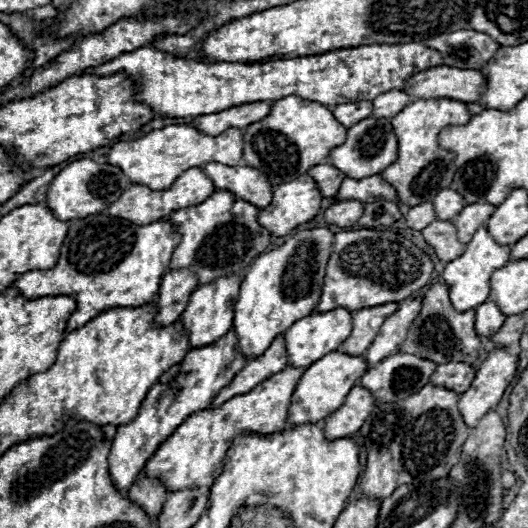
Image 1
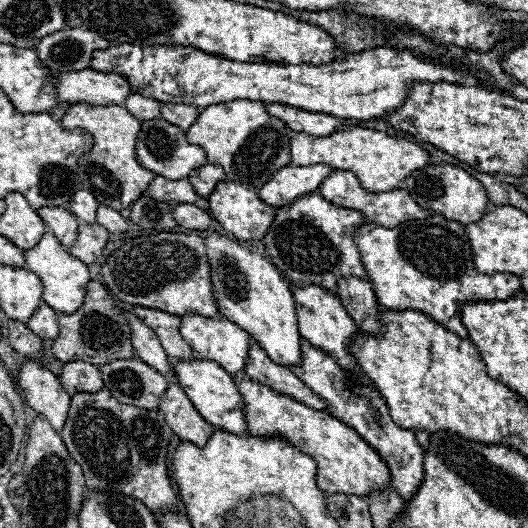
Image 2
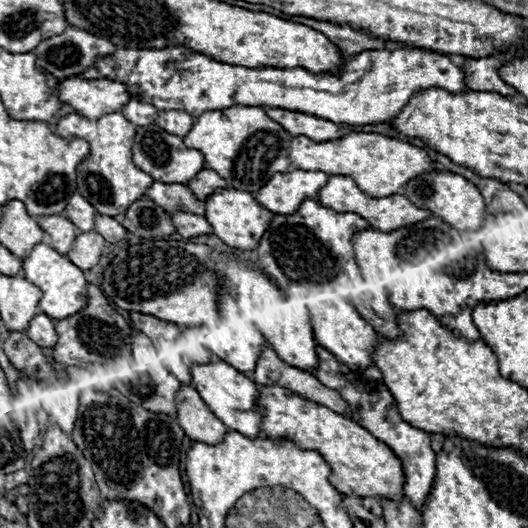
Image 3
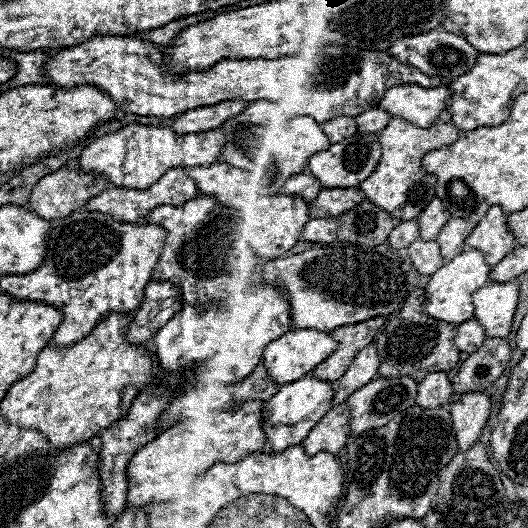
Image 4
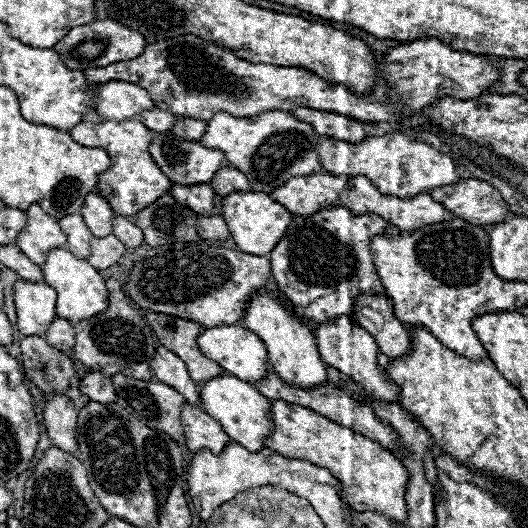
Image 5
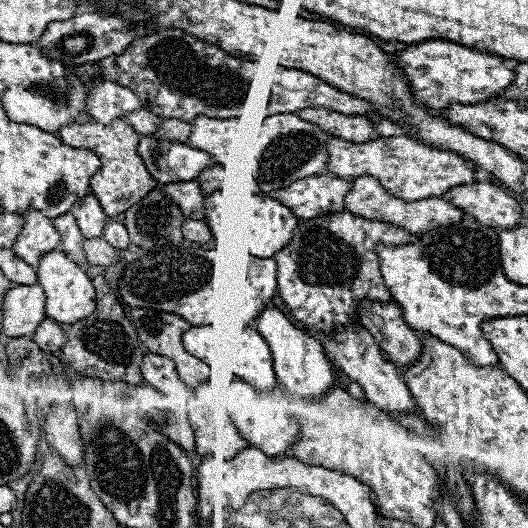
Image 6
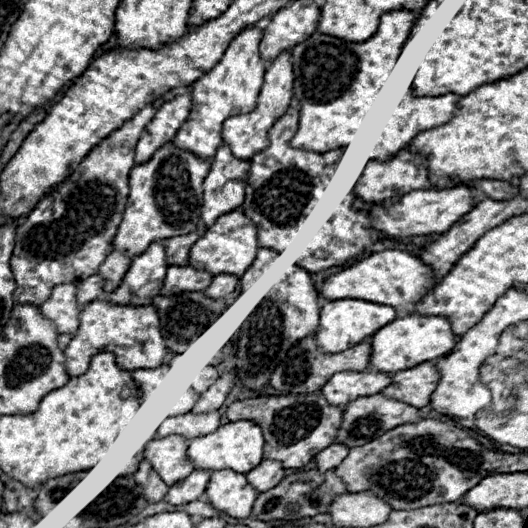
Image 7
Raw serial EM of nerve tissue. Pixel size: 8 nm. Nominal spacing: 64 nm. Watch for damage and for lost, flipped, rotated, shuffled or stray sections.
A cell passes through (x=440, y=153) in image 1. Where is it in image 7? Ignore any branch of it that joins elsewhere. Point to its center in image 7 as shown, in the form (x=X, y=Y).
(x=131, y=332)

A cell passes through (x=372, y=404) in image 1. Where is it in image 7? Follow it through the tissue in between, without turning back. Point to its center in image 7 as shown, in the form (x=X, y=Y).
(x=414, y=386)

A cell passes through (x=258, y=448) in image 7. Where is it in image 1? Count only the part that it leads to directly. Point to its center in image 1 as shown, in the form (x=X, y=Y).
(x=468, y=277)

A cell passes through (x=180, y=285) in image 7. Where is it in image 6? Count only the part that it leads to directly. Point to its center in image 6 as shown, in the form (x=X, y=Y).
(x=189, y=198)

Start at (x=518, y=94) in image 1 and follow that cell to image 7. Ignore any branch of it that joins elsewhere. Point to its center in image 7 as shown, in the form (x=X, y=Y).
(x=11, y=374)

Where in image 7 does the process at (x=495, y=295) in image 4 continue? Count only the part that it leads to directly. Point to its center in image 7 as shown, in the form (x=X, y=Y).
(x=228, y=490)

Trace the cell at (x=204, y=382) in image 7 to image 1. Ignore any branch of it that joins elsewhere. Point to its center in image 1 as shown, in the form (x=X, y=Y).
(x=419, y=217)

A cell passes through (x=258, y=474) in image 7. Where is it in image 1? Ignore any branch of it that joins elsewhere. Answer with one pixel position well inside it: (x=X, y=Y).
(x=489, y=319)

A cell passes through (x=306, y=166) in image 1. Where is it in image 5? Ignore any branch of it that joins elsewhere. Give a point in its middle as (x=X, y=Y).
(x=270, y=149)

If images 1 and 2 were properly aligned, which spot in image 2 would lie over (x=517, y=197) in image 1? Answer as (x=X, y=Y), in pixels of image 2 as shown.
(x=10, y=197)

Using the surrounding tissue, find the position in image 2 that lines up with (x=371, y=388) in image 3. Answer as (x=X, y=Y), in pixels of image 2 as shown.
(x=363, y=391)

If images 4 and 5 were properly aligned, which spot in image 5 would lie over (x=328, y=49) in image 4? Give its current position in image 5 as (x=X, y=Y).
(x=195, y=44)

